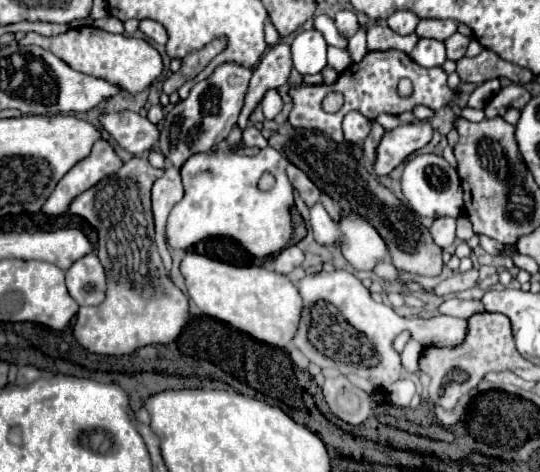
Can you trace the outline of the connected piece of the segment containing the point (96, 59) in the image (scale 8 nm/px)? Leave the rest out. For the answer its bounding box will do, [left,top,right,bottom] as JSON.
[19,26,163,94]

